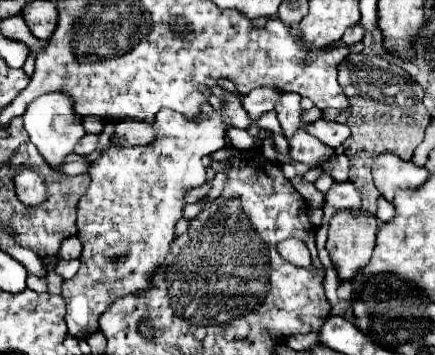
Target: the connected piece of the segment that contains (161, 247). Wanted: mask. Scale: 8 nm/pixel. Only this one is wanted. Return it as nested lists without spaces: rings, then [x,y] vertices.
[[[230,94],[220,110],[212,110],[202,122],[188,122],[174,110],[156,114],[156,140],[148,146],[110,148],[90,164],[90,184],[78,202],[78,238],[84,246],[80,270],[62,286],[66,300],[68,332],[76,338],[94,334],[98,318],[118,298],[130,292],[140,292],[150,286],[156,268],[166,258],[170,242],[176,238],[174,226],[182,218],[182,200],[188,190],[206,182],[202,158],[226,146],[226,128],[248,128],[256,124],[283,136],[274,110],[257,121],[250,120],[240,104],[240,98]]]

